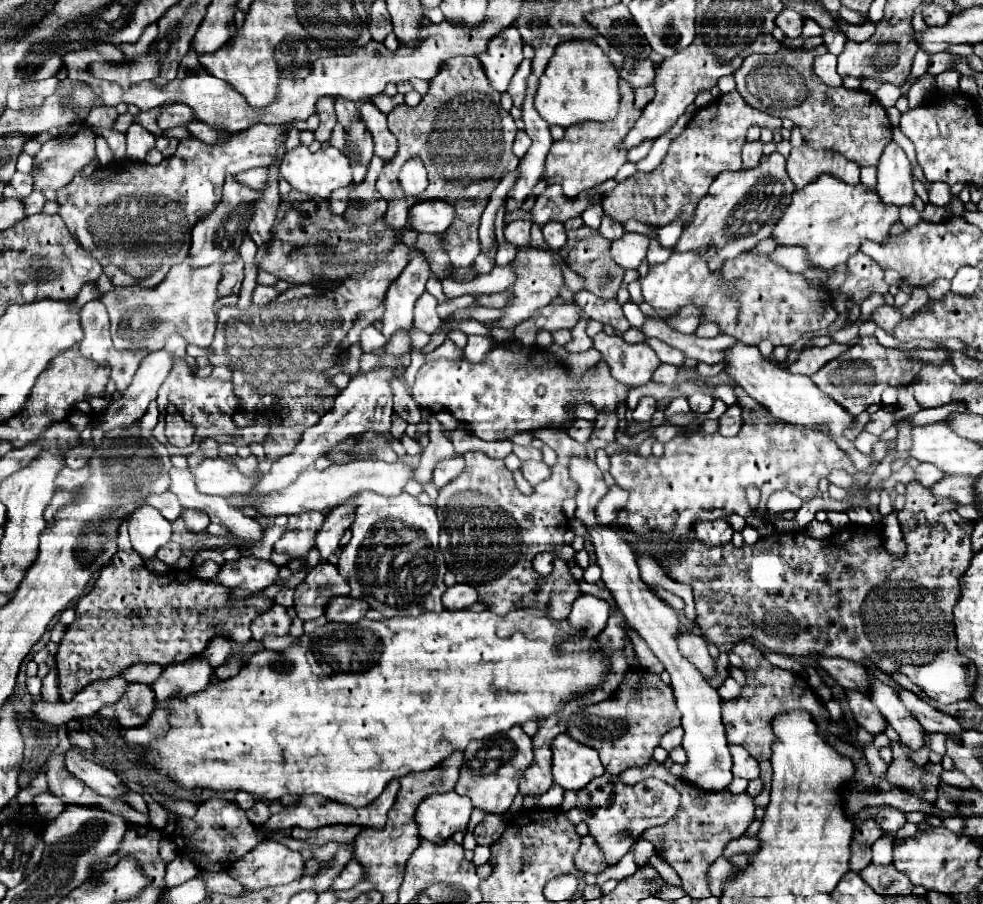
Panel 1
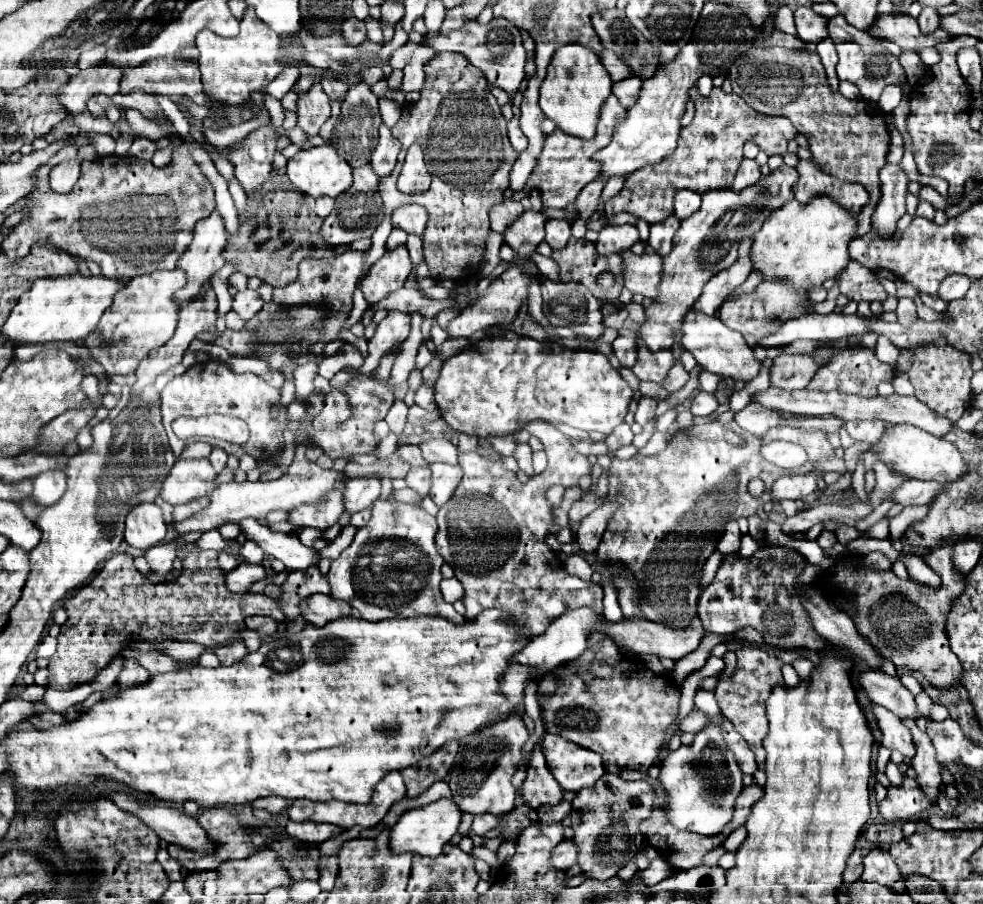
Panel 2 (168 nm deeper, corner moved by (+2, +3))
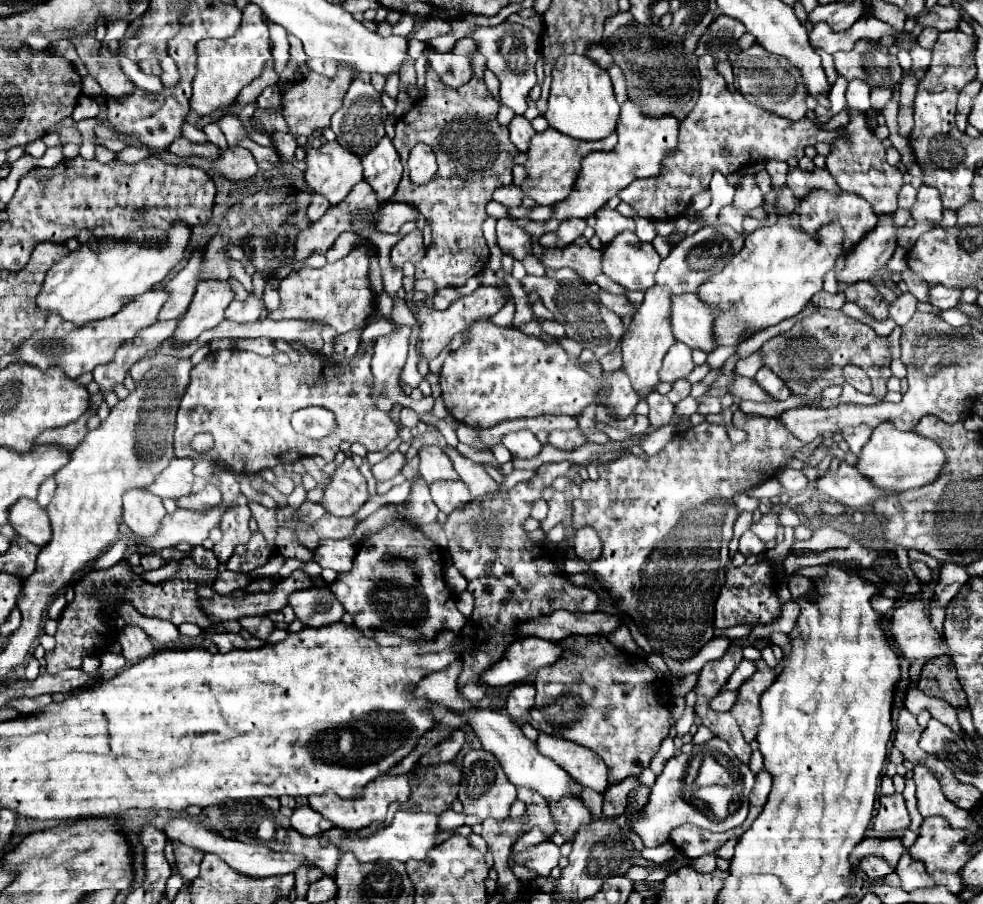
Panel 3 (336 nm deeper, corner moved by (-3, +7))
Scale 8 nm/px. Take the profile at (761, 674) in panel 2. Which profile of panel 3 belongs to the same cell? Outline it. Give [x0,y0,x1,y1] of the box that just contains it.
[732,661,776,743]

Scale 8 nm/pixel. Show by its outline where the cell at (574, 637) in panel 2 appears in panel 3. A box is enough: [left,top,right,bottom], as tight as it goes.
[480,637,562,687]

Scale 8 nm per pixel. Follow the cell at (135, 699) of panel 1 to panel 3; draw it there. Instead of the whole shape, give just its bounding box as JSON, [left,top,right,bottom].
[118,625,156,659]

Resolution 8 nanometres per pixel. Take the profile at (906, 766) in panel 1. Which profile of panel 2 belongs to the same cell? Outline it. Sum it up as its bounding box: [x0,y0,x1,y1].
[879,775,935,821]

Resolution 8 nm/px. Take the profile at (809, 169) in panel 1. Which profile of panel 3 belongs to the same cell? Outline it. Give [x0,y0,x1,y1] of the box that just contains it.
[798,189,878,253]

